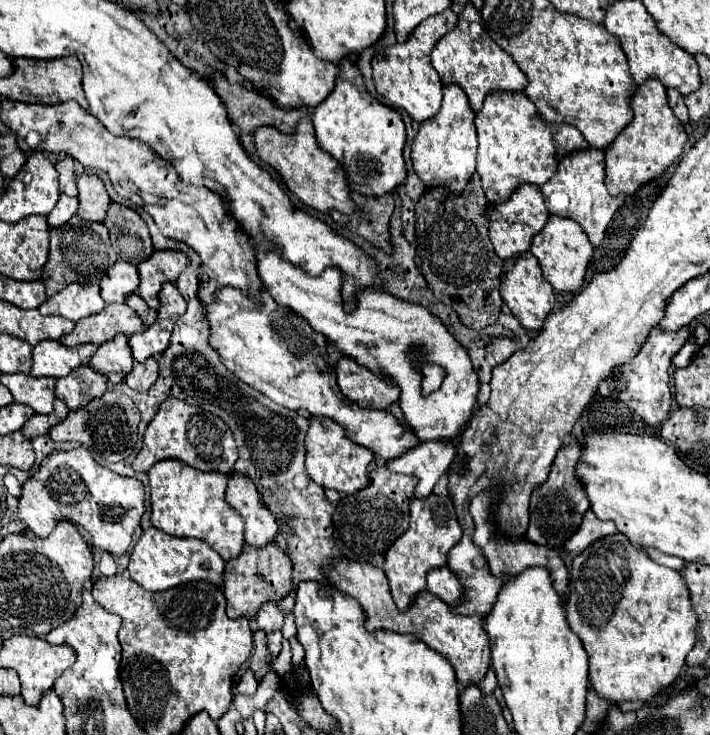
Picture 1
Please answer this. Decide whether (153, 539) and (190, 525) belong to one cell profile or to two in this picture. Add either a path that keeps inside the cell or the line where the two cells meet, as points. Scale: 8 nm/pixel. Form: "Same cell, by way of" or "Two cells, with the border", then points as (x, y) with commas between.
Two cells, with the border (152, 527), (170, 536), (195, 538), (204, 541), (226, 562)

